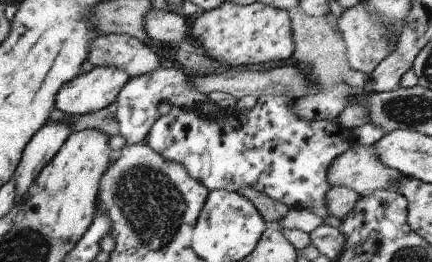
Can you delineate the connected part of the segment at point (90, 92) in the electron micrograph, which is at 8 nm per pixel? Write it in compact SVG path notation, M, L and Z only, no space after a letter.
M95 67L66 82L55 95L55 109L64 113L84 115L116 102L119 91L130 76L121 69Z

